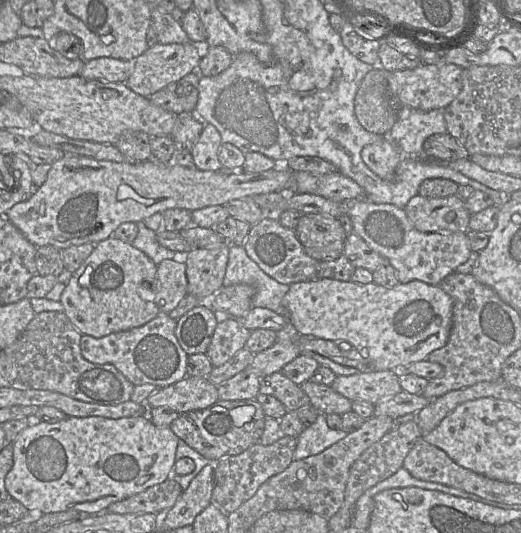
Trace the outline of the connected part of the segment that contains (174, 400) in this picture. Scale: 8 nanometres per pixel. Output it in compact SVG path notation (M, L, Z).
M185 377L154 392L147 398L146 405L148 408L167 406L181 414L207 408L217 400L218 387L208 378Z

